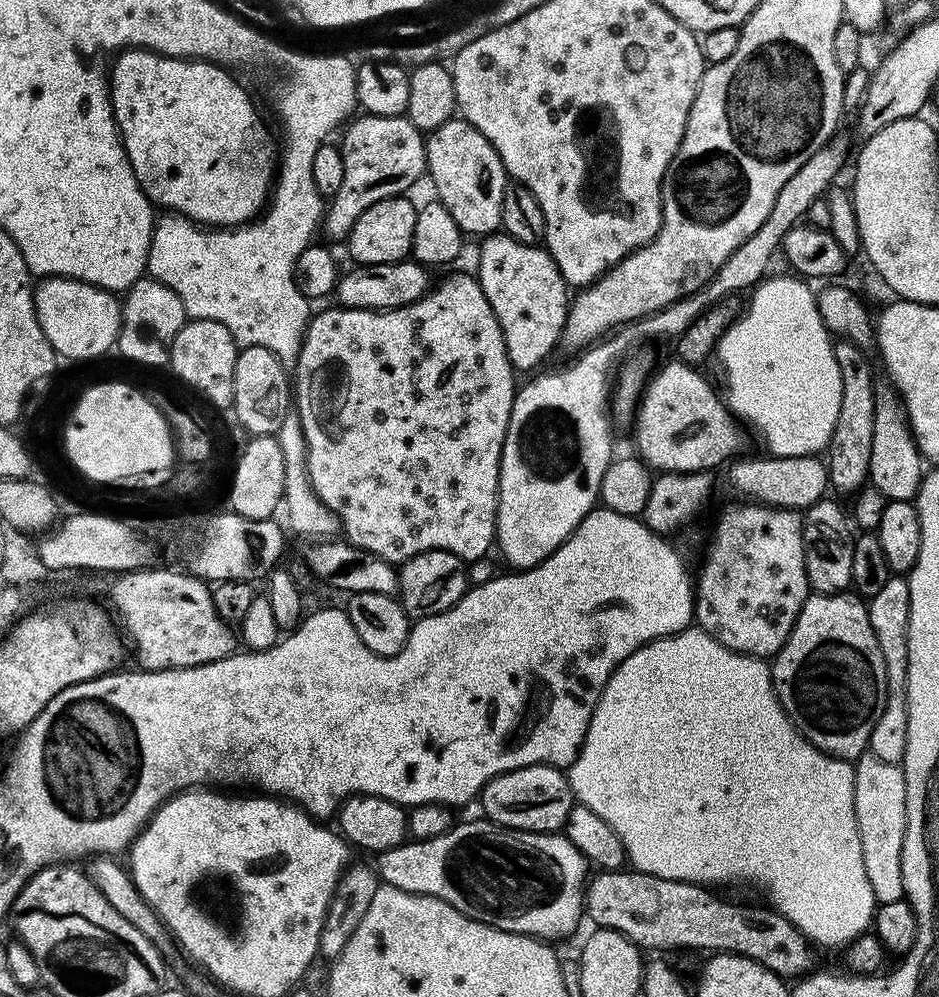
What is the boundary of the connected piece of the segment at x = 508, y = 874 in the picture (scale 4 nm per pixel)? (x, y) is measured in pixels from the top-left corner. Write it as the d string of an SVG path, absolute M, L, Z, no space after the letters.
M479 818L480 820L472 820L469 824L457 823L446 834L438 834L438 838L430 838L429 840L412 840L391 848L385 852L379 853L375 857L375 871L378 873L379 879L383 883L394 886L398 890L406 890L414 894L422 894L423 896L433 896L442 902L446 902L450 906L454 906L454 910L458 910L462 914L466 914L470 918L474 918L483 924L494 926L498 930L506 930L507 932L517 932L523 936L534 936L545 942L557 942L563 936L568 936L580 924L580 916L585 915L584 911L584 893L586 885L590 879L590 865L584 859L577 848L568 841L567 836L563 834L549 834L547 832L518 832L515 828L503 828L500 824L494 824L487 818Z

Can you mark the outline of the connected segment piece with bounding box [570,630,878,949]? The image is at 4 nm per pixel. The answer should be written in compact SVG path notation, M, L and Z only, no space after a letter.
M685 630L676 636L653 640L616 667L615 674L608 679L608 685L596 703L580 756L570 766L573 797L594 810L594 814L598 814L598 818L602 818L602 822L606 822L614 834L618 834L627 863L635 871L701 886L753 884L758 891L768 895L767 903L786 917L813 945L840 949L869 931L878 907L874 890L870 890L870 878L866 878L866 866L862 858L862 842L854 810L852 773L849 761L819 752L796 729L780 705L772 685L772 669L763 659L731 652L713 636L707 636L699 630Z

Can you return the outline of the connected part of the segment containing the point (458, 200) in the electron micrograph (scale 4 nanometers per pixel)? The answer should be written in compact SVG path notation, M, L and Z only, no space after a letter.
M453 118L427 133L426 147L426 172L430 180L432 176L432 184L436 187L435 199L450 210L450 218L454 218L460 231L469 237L493 235L500 228L502 194L510 183L510 177L502 166L502 158L498 158L494 146L490 146L488 139L470 126L468 120Z

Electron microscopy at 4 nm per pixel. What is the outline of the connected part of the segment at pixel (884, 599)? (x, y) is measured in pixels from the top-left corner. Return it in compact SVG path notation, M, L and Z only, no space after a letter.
M892 574L882 590L867 601L870 626L874 626L874 638L882 646L882 662L886 662L886 706L882 718L870 734L868 752L882 758L882 762L903 765L908 741L908 623L910 622L910 586L900 574Z

